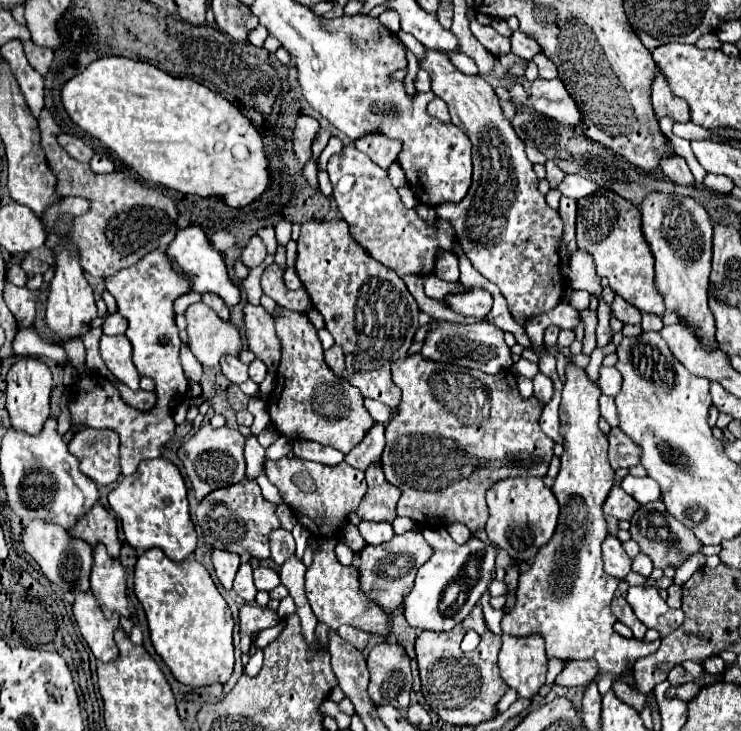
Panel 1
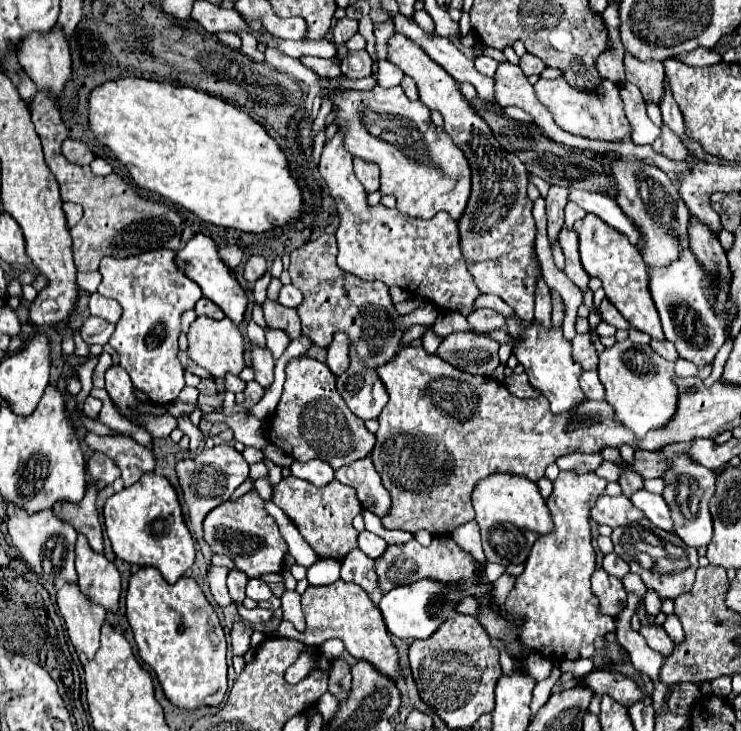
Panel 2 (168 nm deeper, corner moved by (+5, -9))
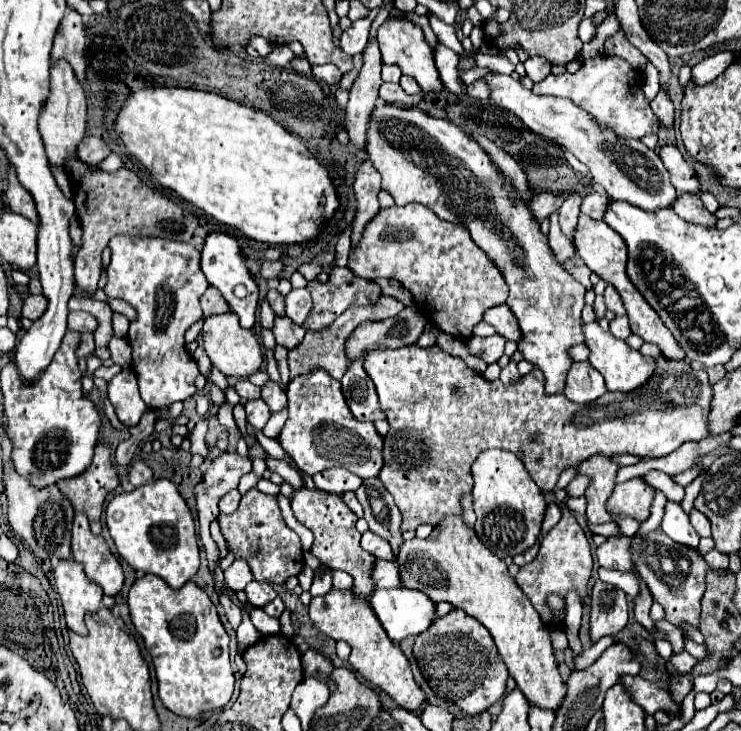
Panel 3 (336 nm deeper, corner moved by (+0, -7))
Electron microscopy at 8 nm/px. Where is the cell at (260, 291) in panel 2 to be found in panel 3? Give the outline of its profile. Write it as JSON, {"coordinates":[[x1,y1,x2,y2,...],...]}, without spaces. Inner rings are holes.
{"coordinates":[[264,299,262,301,262,305,260,305,260,321,262,321,262,325,264,327,268,327,268,329,272,329,272,323,274,323,274,311,272,311,272,307,268,305,268,301]]}

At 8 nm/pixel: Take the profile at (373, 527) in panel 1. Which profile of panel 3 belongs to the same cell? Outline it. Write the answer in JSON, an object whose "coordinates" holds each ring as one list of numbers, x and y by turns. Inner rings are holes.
{"coordinates":[[366,531,362,535,362,549,366,549,368,553,372,553,374,557,378,559,394,559,394,553,392,553,392,547,388,547,388,541,386,539,380,539,376,533,372,531]]}

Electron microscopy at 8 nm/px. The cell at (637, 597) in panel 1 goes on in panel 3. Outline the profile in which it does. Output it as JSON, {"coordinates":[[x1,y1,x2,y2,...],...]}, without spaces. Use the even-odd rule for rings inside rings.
{"coordinates":[[680,651,680,653,674,653,672,657,670,657,670,663,672,663,672,667,676,669,676,671,680,671,680,673,692,673,692,667,698,663,690,653,686,653,686,651]]}

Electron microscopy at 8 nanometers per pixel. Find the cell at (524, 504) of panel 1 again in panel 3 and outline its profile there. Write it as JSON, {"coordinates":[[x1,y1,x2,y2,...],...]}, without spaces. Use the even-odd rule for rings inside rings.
{"coordinates":[[488,449,472,465,474,475,474,511,476,535,500,559,526,553,542,533,542,519,546,511,544,493,528,475,522,461,502,449]]}

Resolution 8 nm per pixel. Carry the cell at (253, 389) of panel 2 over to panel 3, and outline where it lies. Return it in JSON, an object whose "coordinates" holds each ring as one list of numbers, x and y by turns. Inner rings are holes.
{"coordinates":[[250,399,246,403,246,419,254,429,262,429,266,425,268,417,270,417,270,411,268,411,268,405,264,403,264,399]]}

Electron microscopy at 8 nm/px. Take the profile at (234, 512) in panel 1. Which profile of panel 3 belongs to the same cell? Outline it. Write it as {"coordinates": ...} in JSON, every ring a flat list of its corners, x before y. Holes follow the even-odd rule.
{"coordinates":[[252,487,242,495,240,507,234,513,218,515,218,525,234,559,244,559,250,565,256,581,284,583,290,575,298,575,302,571,304,557,300,539,286,527,274,495,260,493,256,487]]}

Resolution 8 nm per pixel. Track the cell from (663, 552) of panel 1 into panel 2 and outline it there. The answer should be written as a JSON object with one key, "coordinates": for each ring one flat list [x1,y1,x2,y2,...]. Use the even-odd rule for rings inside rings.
{"coordinates":[[615,527,613,533,611,533,611,541,615,545,615,553,619,557,623,557,623,561,629,563,631,567,631,573,637,573,643,583,647,585,647,589,653,589,661,599,675,599,683,593,689,593,691,587,693,587,693,581,695,581,695,571,697,571,697,549,689,547,687,553,689,553,689,561,691,565,685,569,685,571,677,571,677,573,669,573,669,575,659,575,655,571,647,571,643,569,621,545,621,535,623,535,623,527]]}

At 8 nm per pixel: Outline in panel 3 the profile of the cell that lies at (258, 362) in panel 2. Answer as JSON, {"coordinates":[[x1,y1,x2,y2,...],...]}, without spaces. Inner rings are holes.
{"coordinates":[[268,381,266,385,262,385,262,399,268,403,272,413,286,407,286,393,280,389,276,381]]}

